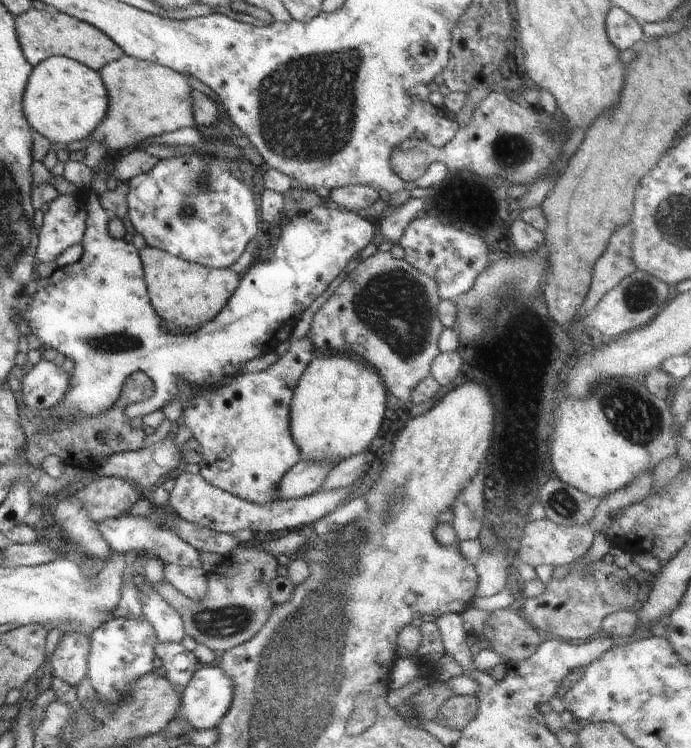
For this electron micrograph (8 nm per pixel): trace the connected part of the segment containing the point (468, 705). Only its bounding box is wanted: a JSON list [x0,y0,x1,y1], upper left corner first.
[435,695,478,731]

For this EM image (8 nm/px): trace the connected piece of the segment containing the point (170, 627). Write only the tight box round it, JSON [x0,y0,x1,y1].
[138,583,187,643]

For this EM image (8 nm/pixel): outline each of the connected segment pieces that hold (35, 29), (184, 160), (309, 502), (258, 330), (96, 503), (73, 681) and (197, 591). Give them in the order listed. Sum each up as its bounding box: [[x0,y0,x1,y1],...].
[[13,7,125,71],[126,152,259,269],[169,469,352,534],[22,191,374,425],[74,475,145,524],[50,633,89,687],[164,564,208,601]]

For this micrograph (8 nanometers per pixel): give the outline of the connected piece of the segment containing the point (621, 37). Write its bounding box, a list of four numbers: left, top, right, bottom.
[605,5,644,52]

